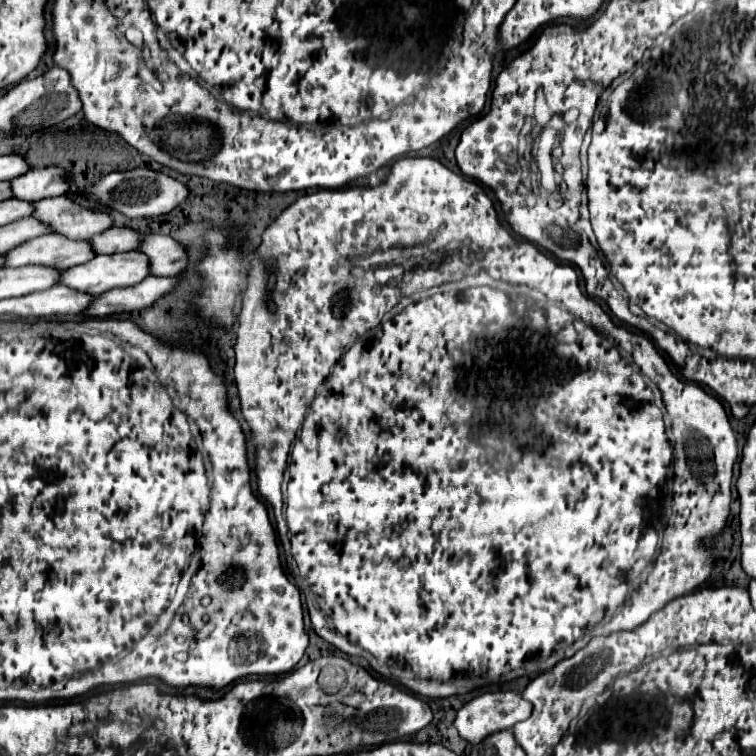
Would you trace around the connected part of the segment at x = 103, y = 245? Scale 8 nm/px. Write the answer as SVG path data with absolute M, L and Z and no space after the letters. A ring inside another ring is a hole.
M116 226L90 238L96 254L116 254L116 252L138 250L138 240L142 240L140 232L132 228L116 228Z

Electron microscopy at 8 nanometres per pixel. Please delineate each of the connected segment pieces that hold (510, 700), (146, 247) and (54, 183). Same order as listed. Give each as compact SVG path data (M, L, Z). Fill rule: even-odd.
M512 690L487 691L486 694L475 696L474 700L470 700L456 714L454 726L456 726L456 730L460 732L460 736L464 740L468 740L470 744L478 744L478 742L482 742L486 736L490 736L494 732L514 728L514 724L526 720L530 714L532 714L532 704L528 700L524 700L520 692L512 692Z
M150 234L140 250L150 258L152 276L178 276L190 268L186 248L170 236Z
M58 166L30 170L24 176L10 180L10 184L16 198L30 202L38 202L42 198L52 198L52 196L64 196L70 188L66 174Z

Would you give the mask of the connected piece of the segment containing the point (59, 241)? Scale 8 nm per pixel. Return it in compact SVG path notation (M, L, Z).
M46 234L6 252L6 266L46 264L54 268L72 268L74 264L86 264L86 260L92 258L94 252L90 252L88 240L70 240L66 236Z

